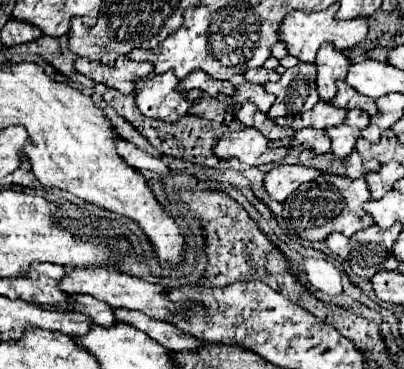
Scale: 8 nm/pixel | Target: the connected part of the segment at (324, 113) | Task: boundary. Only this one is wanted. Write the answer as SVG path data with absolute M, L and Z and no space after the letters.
M318 102L310 112L294 116L290 128L302 130L302 128L316 128L316 130L326 130L330 126L342 124L346 118L346 110L332 106L330 102Z

